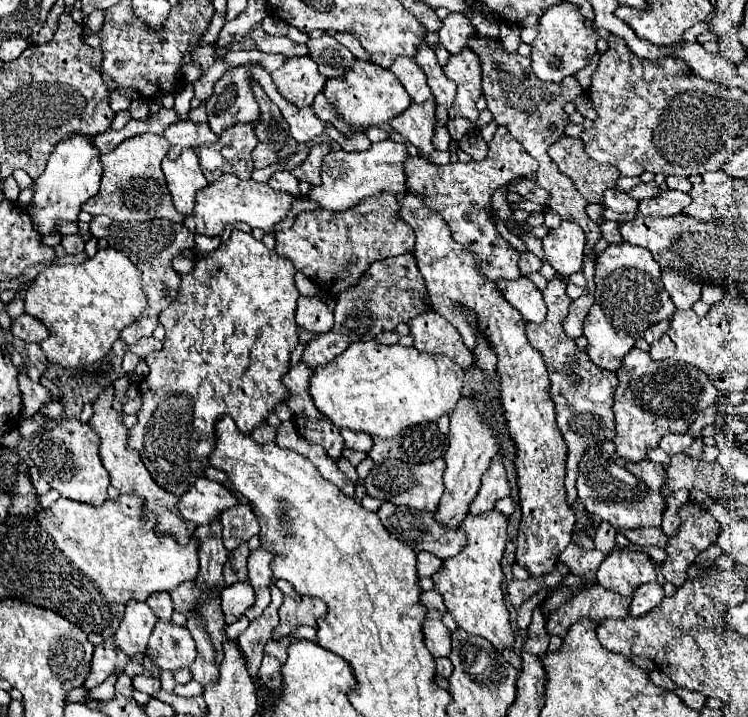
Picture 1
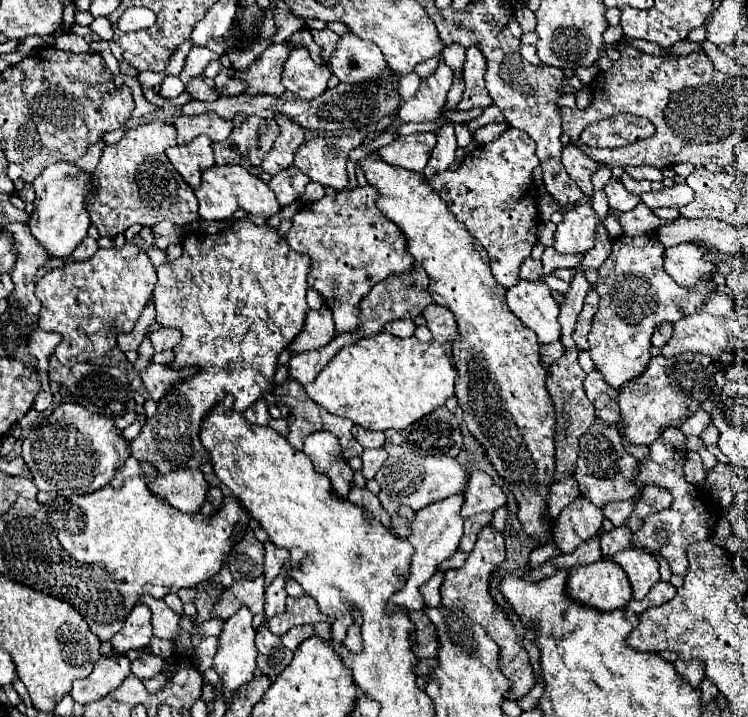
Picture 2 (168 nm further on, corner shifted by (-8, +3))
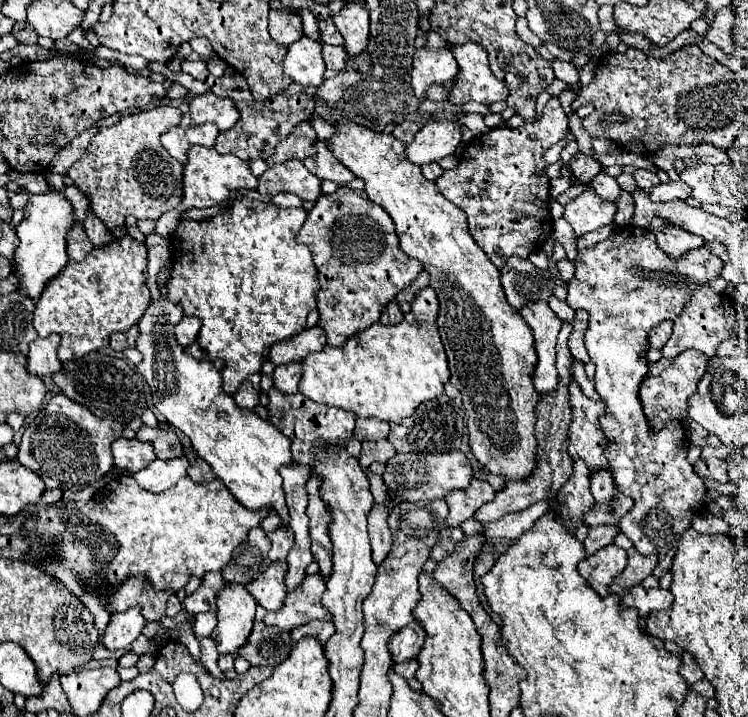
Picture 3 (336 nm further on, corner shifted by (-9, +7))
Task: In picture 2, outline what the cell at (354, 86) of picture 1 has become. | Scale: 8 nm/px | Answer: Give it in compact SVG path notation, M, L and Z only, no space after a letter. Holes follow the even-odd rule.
M346 32L340 36L338 46L330 58L330 70L340 78L340 82L356 84L386 76L388 64L376 44Z

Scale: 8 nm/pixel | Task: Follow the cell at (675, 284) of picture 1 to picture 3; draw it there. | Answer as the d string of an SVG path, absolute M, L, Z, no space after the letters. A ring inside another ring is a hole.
M669 226L665 230L657 230L657 244L659 248L669 256L669 258L681 258L685 256L689 250L693 248L701 248L703 246L703 238L699 238L697 234L691 234L679 226Z

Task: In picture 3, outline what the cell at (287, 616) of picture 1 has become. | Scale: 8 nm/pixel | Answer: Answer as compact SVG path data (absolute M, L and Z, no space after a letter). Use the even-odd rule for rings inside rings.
M321 574L307 576L303 580L303 586L299 586L295 594L289 594L277 612L267 612L263 622L267 626L279 626L281 630L289 632L311 620L331 620L333 616L321 604L323 592L325 592L323 576Z

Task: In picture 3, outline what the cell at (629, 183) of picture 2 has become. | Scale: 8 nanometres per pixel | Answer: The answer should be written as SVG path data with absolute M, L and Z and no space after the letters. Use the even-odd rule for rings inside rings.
M637 170L637 172L633 174L633 178L635 178L637 186L639 186L639 188L643 188L643 190L649 190L651 186L659 184L657 174L655 174L655 172L651 172L651 170Z

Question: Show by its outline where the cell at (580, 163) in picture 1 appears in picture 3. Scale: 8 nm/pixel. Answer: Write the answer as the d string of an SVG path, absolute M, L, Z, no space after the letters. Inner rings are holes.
M577 152L577 154L571 158L569 168L571 168L573 176L575 176L581 184L589 184L591 178L601 172L601 164L599 164L597 160L593 160L593 158L587 158L587 156L581 154L581 152Z

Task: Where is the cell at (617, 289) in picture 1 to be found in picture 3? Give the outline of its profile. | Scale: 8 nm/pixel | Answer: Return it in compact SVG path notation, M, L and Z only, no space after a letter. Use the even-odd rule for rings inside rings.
M623 226L609 240L599 242L595 248L581 250L575 266L577 266L575 276L571 282L567 282L567 290L569 290L567 304L573 310L583 308L589 312L589 328L585 332L585 346L587 346L591 362L595 364L595 388L607 404L607 414L601 416L601 426L609 434L609 442L611 442L607 446L607 458L611 464L611 474L613 474L617 490L635 500L633 510L625 514L623 522L619 522L619 530L631 538L633 546L641 554L645 556L655 554L659 558L659 564L653 574L661 578L663 574L671 570L681 534L689 530L693 518L703 512L707 488L703 480L697 476L697 472L693 470L693 466L687 462L689 440L685 434L685 426L679 420L671 420L667 426L663 426L663 430L655 434L649 432L649 426L647 426L647 420L643 416L641 402L639 402L639 382L647 374L647 350L649 350L647 338L649 338L649 330L655 328L659 322L675 320L683 312L697 284L707 284L713 278L717 278L723 262L705 246L701 246L699 250L691 250L691 254L685 254L679 260L667 258L667 254L659 250L655 242L655 234L651 230L637 228L637 226ZM637 268L645 272L653 272L653 274L659 274L663 270L665 274L673 274L673 282L663 284L659 280L639 276L635 272Z

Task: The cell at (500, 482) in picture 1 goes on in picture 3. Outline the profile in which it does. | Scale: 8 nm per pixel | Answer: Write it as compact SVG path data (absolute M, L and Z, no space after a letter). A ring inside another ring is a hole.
M471 478L471 486L465 490L455 490L447 494L447 504L449 504L449 518L447 526L455 528L467 518L471 518L485 502L491 502L495 498L495 488L489 482L483 482L479 478Z

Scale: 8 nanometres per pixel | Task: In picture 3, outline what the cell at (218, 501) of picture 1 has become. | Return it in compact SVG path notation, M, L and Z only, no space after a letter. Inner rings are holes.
M173 458L173 460L153 460L149 466L143 470L135 472L133 478L137 484L149 492L165 492L167 488L175 486L177 480L185 478L189 470L189 460L183 458Z

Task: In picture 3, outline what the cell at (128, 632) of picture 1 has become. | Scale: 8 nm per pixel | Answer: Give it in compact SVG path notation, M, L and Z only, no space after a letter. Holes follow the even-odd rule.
M141 606L129 608L125 612L115 612L101 642L109 650L127 650L129 644L141 636L145 624L147 620L141 614Z

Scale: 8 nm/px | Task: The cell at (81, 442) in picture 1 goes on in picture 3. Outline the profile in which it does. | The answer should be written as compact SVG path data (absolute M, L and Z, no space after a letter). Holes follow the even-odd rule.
M57 394L47 406L39 410L25 426L19 442L17 460L41 476L47 488L81 490L103 478L113 466L111 444L121 438L123 424L111 418L97 418L85 406L69 400L65 394Z

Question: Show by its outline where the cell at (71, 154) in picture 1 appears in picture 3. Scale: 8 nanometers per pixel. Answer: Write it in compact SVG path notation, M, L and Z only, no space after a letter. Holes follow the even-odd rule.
M51 188L49 192L31 196L29 204L25 206L25 218L15 228L17 236L19 236L19 246L17 246L15 258L13 258L13 268L21 276L19 290L25 296L39 298L45 284L51 278L55 278L69 262L67 232L71 230L73 224L75 224L75 210L73 210L73 204L65 198L65 194Z

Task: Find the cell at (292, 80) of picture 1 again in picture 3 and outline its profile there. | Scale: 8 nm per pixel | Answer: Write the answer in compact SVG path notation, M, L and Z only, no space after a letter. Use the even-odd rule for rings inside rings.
M303 36L299 42L293 42L287 48L283 60L285 74L305 88L317 88L325 80L325 62L321 56L321 44Z

